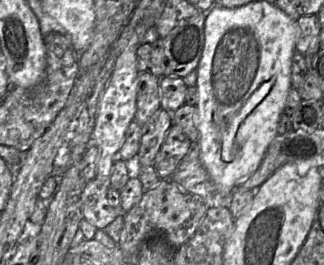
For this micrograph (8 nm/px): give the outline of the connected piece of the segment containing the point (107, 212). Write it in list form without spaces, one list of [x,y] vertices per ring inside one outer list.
[[[95,177],[87,182],[81,194],[81,213],[97,230],[108,226],[120,213],[107,199],[110,177]]]

